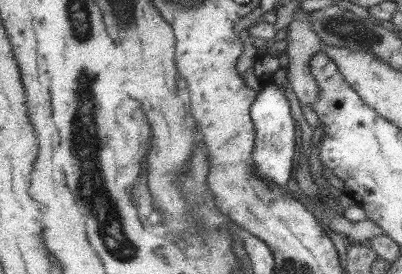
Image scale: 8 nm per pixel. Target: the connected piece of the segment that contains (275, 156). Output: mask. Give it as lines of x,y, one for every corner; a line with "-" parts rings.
272,79
261,80
260,90
249,108
250,119
256,127
256,138
253,145
254,173
261,181
275,185
275,187
287,190
286,181
290,179
292,169
292,155
294,155
294,121
290,117
290,107
282,91
274,85
270,85

